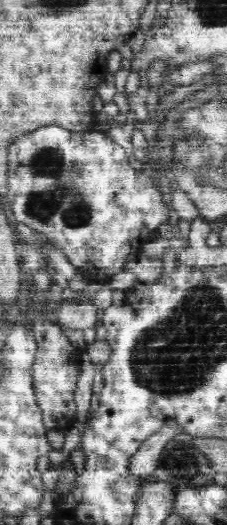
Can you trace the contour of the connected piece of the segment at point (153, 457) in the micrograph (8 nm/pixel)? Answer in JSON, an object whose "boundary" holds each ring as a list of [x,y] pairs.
{"boundary":[[[170,420],[170,423],[166,424],[162,431],[149,437],[129,461],[129,468],[132,469],[132,473],[139,475],[139,480],[153,475],[158,469],[158,462],[164,447],[179,434],[183,434],[183,430],[179,428],[179,424],[175,420]]]}

